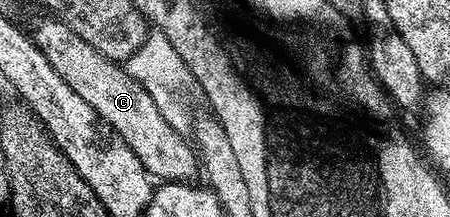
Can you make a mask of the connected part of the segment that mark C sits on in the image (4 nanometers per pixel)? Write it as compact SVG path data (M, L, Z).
M56 17L42 19L32 31L37 46L45 55L52 69L65 83L128 143L146 172L164 183L172 181L193 182L198 175L198 155L186 143L186 137L172 128L161 115L160 109L148 94L145 85L139 83L119 62L108 60L87 40L80 38L67 24Z

